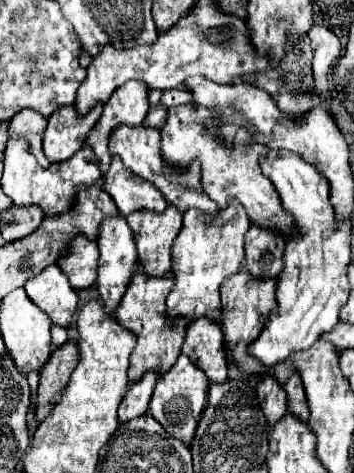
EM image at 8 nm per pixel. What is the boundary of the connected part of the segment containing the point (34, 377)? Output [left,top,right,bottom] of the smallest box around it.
[27,371,40,410]

